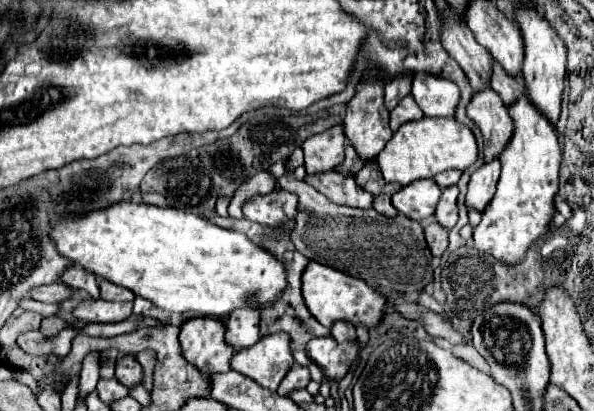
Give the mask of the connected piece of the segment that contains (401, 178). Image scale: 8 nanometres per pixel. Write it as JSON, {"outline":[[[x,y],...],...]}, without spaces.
{"outline":[[[421,118],[417,122],[407,122],[393,134],[393,138],[377,156],[377,164],[385,182],[397,182],[401,186],[423,178],[433,178],[435,174],[449,168],[465,170],[475,160],[475,136],[467,126],[459,124],[455,118]]]}

